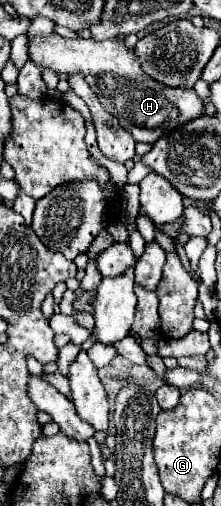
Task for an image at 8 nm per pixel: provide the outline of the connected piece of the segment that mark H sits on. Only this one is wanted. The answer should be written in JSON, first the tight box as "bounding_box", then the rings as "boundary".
{"bounding_box":[27,34,203,144],"boundary":[[[51,34],[27,40],[27,50],[29,60],[39,68],[49,68],[57,74],[83,74],[105,110],[117,116],[119,124],[129,130],[137,142],[153,144],[157,138],[169,134],[177,124],[185,124],[203,114],[203,102],[195,90],[167,88],[145,76],[135,52],[125,48],[123,40],[95,42]]]}

